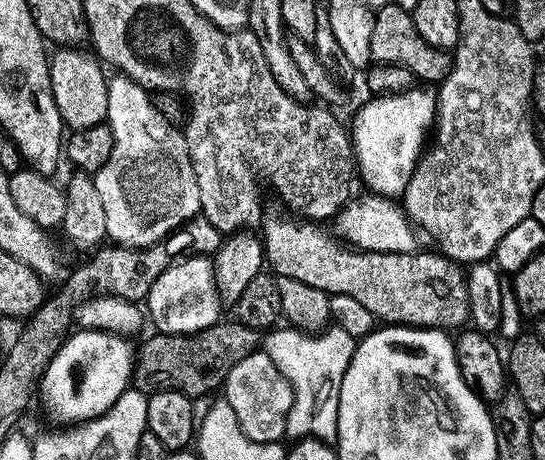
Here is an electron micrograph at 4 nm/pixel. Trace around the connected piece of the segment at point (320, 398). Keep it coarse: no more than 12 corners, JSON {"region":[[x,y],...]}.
{"region":[[271,329],[264,351],[294,393],[285,437],[337,443],[356,340]]}

